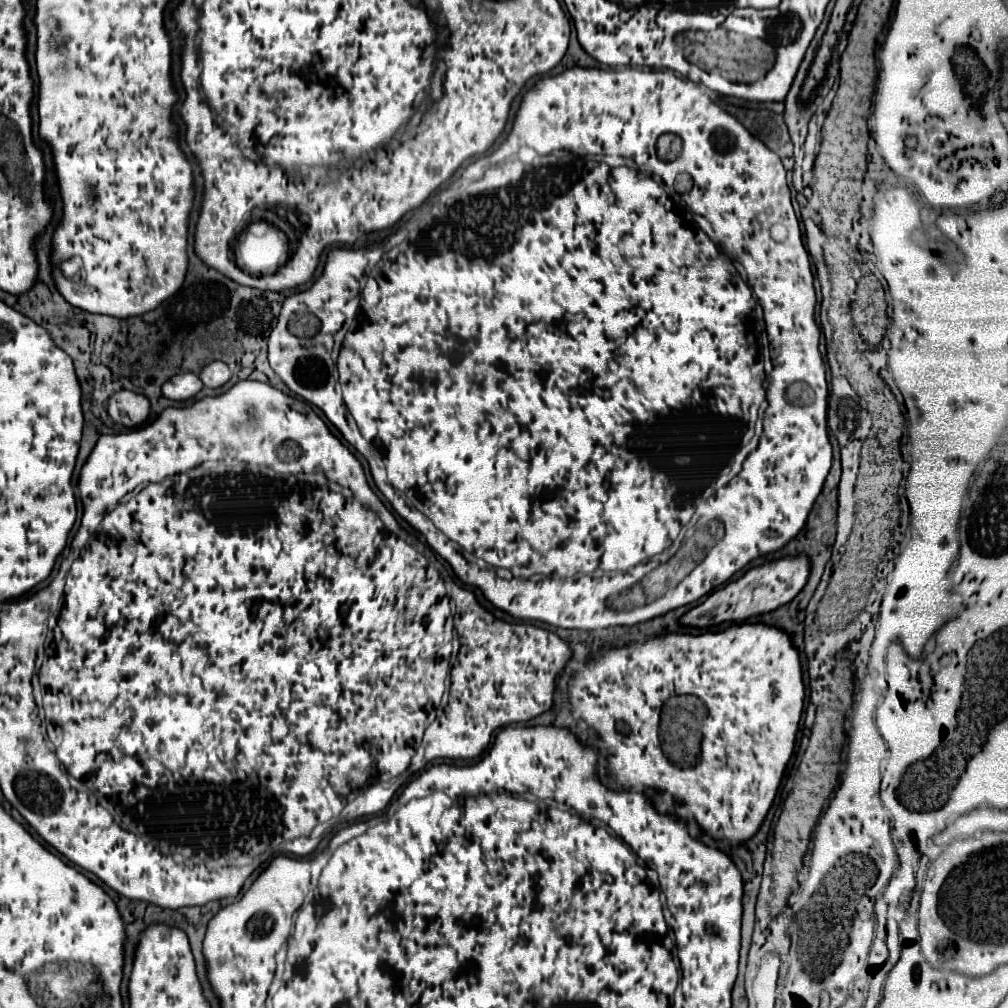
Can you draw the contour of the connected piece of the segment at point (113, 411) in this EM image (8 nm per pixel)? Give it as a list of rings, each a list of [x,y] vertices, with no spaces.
[[[121,390],[121,392],[111,396],[107,412],[109,412],[109,416],[115,422],[121,422],[127,428],[137,428],[149,418],[151,404],[141,394],[135,394],[135,392],[129,392],[129,390]]]

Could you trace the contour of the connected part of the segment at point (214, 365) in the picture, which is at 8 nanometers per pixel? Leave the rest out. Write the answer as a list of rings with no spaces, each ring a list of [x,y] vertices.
[[[211,362],[203,372],[201,372],[201,382],[207,388],[221,388],[229,382],[231,370],[225,362]]]

